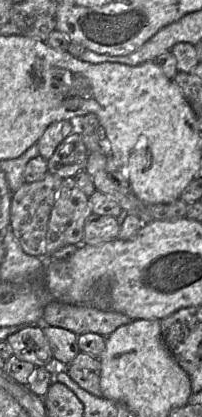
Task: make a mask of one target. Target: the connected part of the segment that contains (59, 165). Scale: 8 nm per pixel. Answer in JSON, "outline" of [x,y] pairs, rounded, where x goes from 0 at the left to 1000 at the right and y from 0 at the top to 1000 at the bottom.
{"outline":[[[356,319],[287,348],[233,384],[238,415],[302,427],[356,424],[381,412],[421,408],[436,372],[441,362],[401,324]]]}

